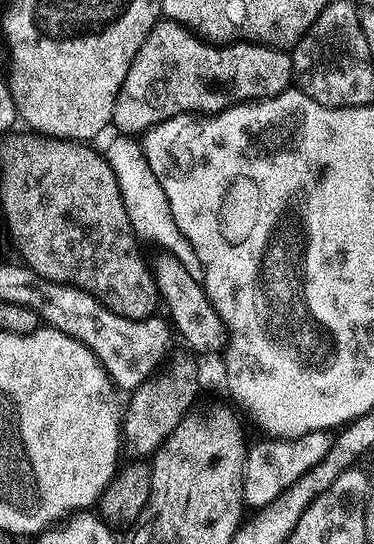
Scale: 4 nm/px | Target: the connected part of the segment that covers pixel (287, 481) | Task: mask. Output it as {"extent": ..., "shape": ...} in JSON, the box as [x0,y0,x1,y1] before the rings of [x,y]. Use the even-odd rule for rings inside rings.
{"extent":[243,432,332,510],"shape":[[[328,432],[302,434],[297,440],[264,438],[261,444],[256,444],[253,448],[251,445],[244,458],[243,503],[247,507],[249,504],[252,510],[259,510],[264,505],[271,504],[287,488],[294,486],[294,482],[298,482],[298,478],[302,478],[302,474],[306,474],[310,466],[318,466],[318,462],[326,458],[331,445],[332,436]]]}

